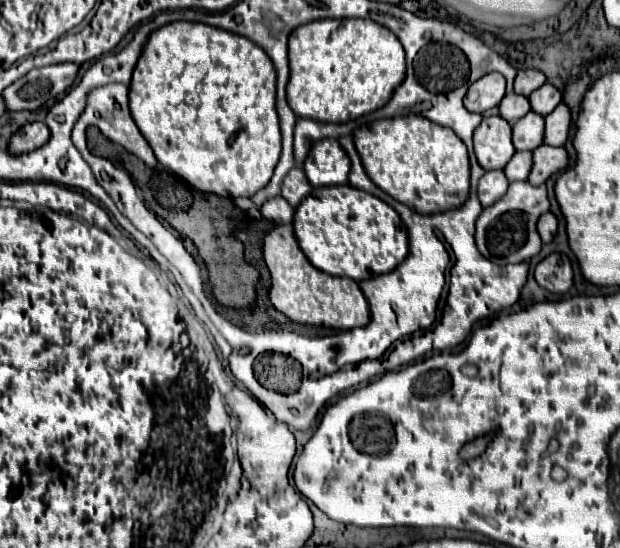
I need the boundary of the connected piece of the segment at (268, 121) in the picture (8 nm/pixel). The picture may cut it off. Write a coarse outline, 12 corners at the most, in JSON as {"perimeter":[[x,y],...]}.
{"perimeter":[[204,23],[150,35],[130,111],[158,163],[252,197],[280,159],[276,69]]}

